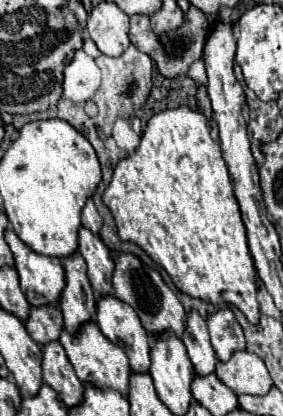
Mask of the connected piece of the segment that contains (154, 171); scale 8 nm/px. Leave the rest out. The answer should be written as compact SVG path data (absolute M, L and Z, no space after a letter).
M188 107L156 113L138 151L116 165L102 201L114 215L118 237L134 241L166 269L182 293L212 305L234 305L252 325L260 323L258 273L248 253L240 207L222 149L210 137L202 113Z

